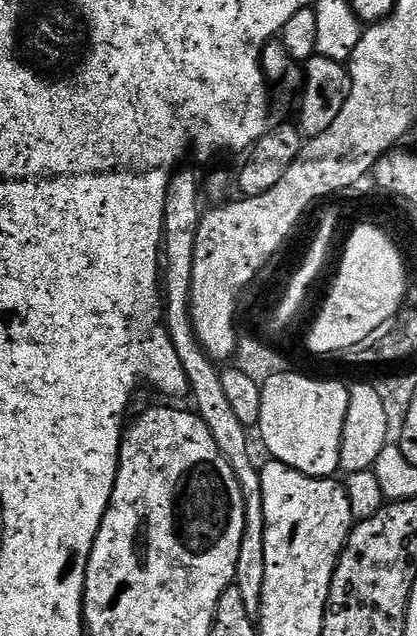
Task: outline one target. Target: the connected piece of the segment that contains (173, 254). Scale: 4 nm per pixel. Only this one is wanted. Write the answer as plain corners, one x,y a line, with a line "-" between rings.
186,167
177,168
166,190
163,221
162,250
162,292
163,318
169,339
175,346
180,365
189,381
190,395
194,399
195,412
201,417
212,433
224,461
228,461
232,473
236,473
240,485
240,497
244,501
244,537
240,537
240,557
236,557
236,577
233,586
240,589
244,606
250,616
257,616
262,608
264,589
264,493
260,485
261,471
251,466
248,457
248,439
251,432
236,418
225,396
223,381
217,364
207,355
195,336
190,317
190,295
192,265
195,261
195,237
201,223
202,208
198,205
198,177
195,171

